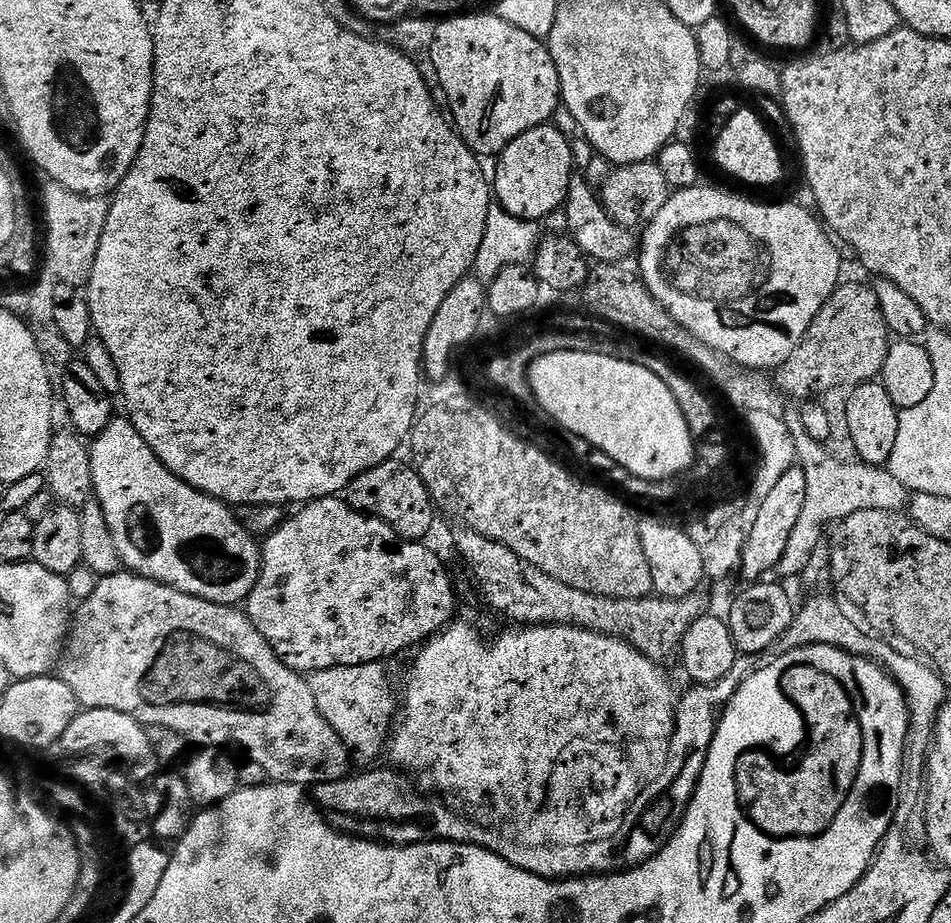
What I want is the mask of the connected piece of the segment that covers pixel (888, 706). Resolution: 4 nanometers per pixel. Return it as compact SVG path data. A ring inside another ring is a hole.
M828 646L822 651L822 662L830 666L832 679L834 672L840 672L838 682L846 682L846 691L854 697L856 706L862 710L862 722L866 726L866 732L874 732L872 738L868 736L868 754L874 754L878 758L876 764L872 766L870 778L878 776L878 782L882 782L884 778L880 776L886 776L888 785L892 789L896 788L902 779L900 759L904 756L904 743L908 740L908 720L910 721L908 697L904 695L904 689L896 683L896 678L891 672L867 655L853 654L851 651ZM864 706L878 706L878 708L864 708Z

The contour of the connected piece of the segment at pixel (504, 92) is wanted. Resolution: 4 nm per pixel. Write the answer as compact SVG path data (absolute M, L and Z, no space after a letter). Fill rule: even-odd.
M469 11L472 20L461 20L458 14L449 15L452 24L444 24L444 28L440 28L440 36L436 36L436 68L440 68L440 80L444 80L448 96L452 96L455 116L460 116L459 124L454 126L455 131L464 128L464 132L468 132L464 143L472 140L468 147L476 144L472 151L481 157L495 157L521 133L549 123L553 119L552 111L562 100L558 70L547 43L543 39L535 40L527 27L511 24L501 16L488 12Z

